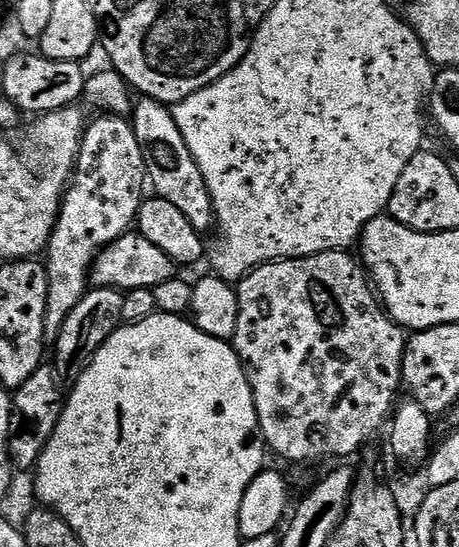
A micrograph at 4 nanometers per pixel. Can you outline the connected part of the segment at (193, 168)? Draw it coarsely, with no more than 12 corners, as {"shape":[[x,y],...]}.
{"shape":[[161,101],[129,120],[154,196],[201,235],[216,228],[205,175]]}

